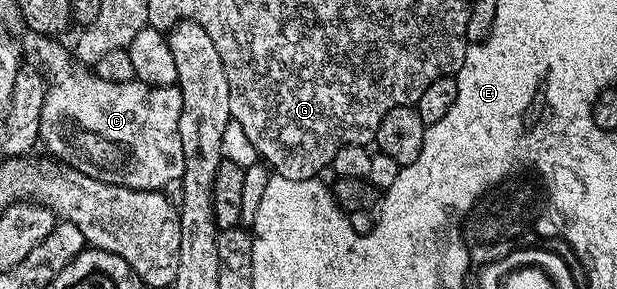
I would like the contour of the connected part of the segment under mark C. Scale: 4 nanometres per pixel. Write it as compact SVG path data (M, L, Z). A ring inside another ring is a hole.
M49 36L38 37L37 58L41 61L40 69L47 79L45 87L45 99L43 100L43 112L39 116L39 139L40 145L46 146L50 150L52 157L58 163L68 164L72 169L78 170L80 174L86 174L88 178L93 178L97 182L105 182L108 186L122 186L128 190L160 190L164 191L165 186L180 183L183 176L183 144L179 141L179 116L183 108L181 92L176 85L172 86L149 86L145 82L131 81L123 84L111 84L111 80L98 78L92 69L86 68L82 63L75 60L74 55L65 46L60 46L60 41Z

